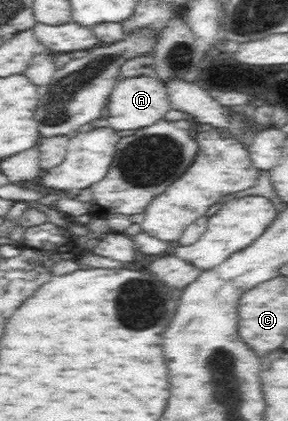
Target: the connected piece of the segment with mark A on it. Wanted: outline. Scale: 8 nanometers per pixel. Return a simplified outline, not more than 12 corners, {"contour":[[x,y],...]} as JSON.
{"contour":[[156,77],[120,79],[107,103],[107,124],[138,130],[171,110]]}

